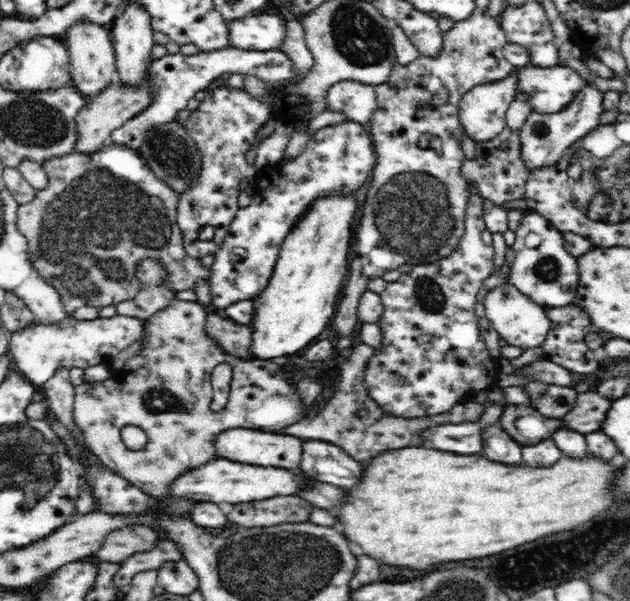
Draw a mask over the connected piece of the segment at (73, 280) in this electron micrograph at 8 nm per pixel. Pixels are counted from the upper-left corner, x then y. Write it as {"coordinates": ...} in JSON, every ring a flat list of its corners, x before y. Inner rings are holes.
{"coordinates":[[113,143,88,155,74,151,48,158,41,164,47,184,35,190,31,201,18,204,16,226,25,236,32,266,58,291,68,314,83,305,103,308,132,300,144,287,138,270,145,260,155,260,162,266,162,284,166,284,168,289,185,291,192,289,199,280,209,282,210,268,188,257,183,247,182,231,176,220,177,192,168,182,157,178,137,148]]}

